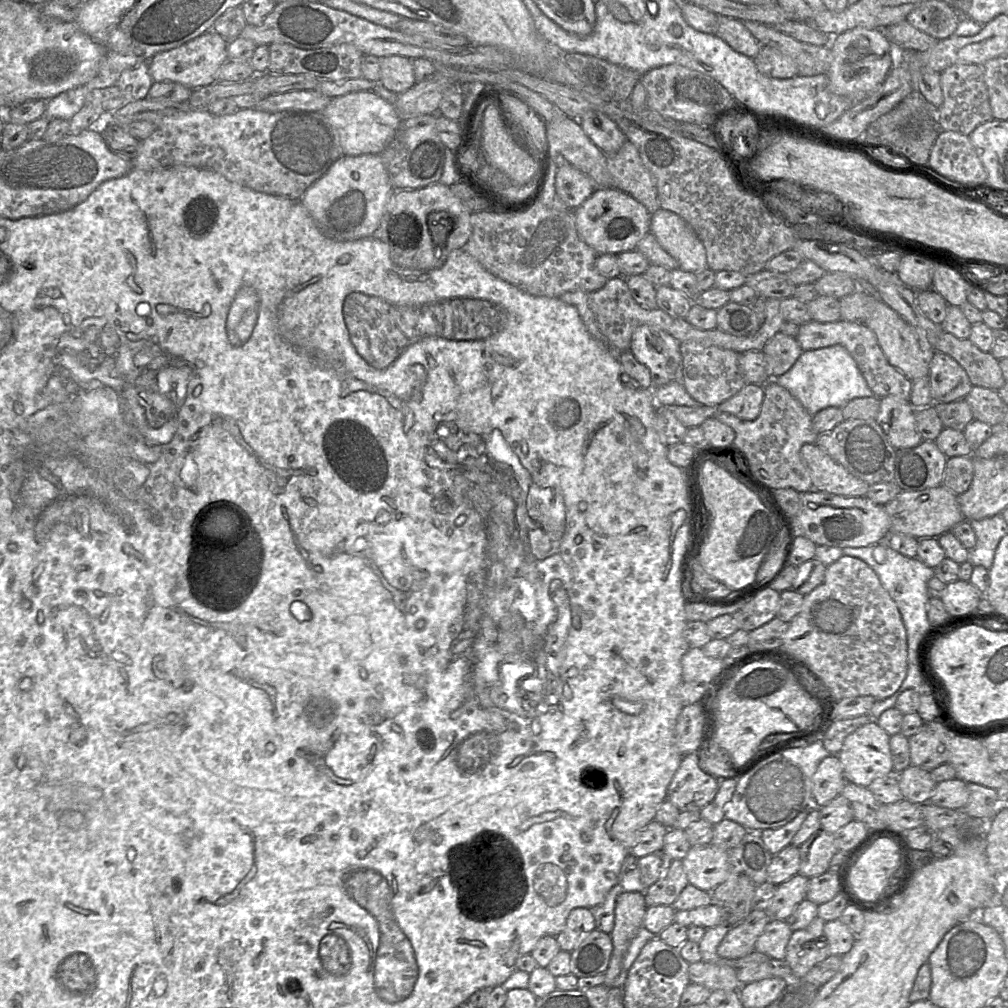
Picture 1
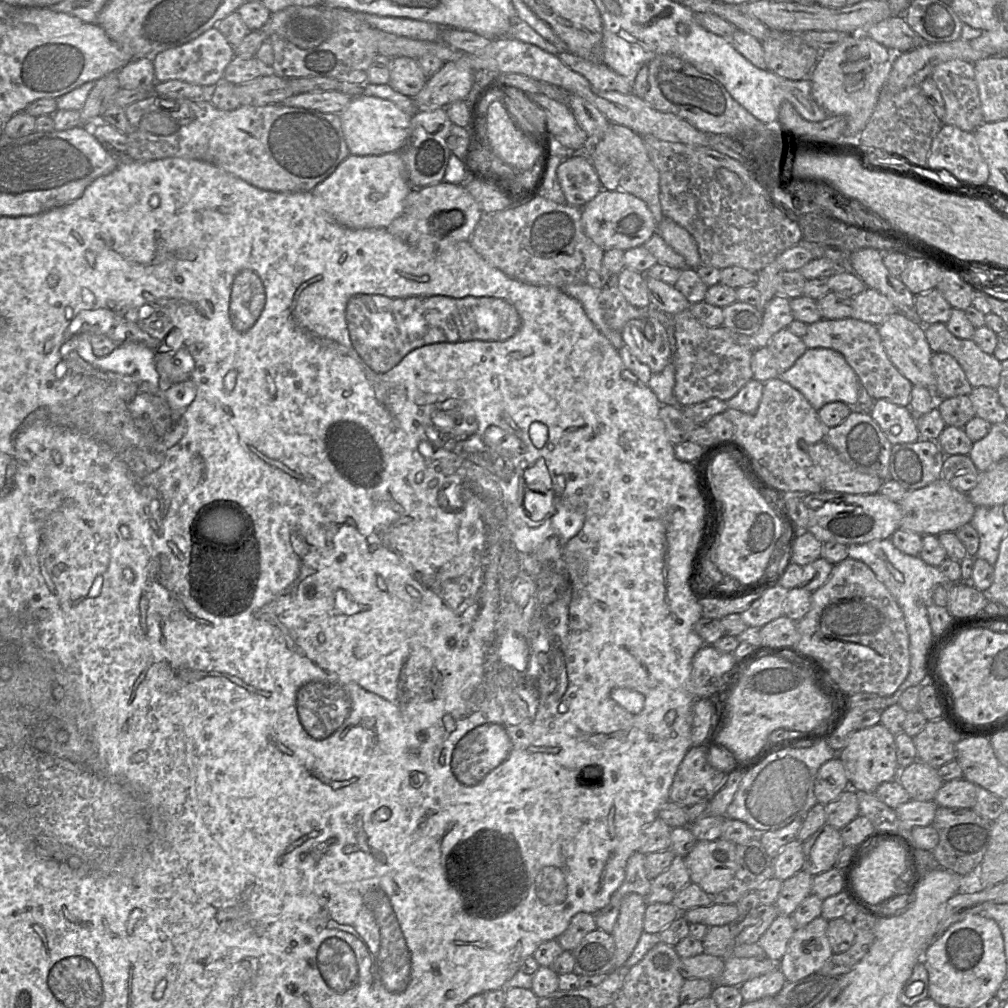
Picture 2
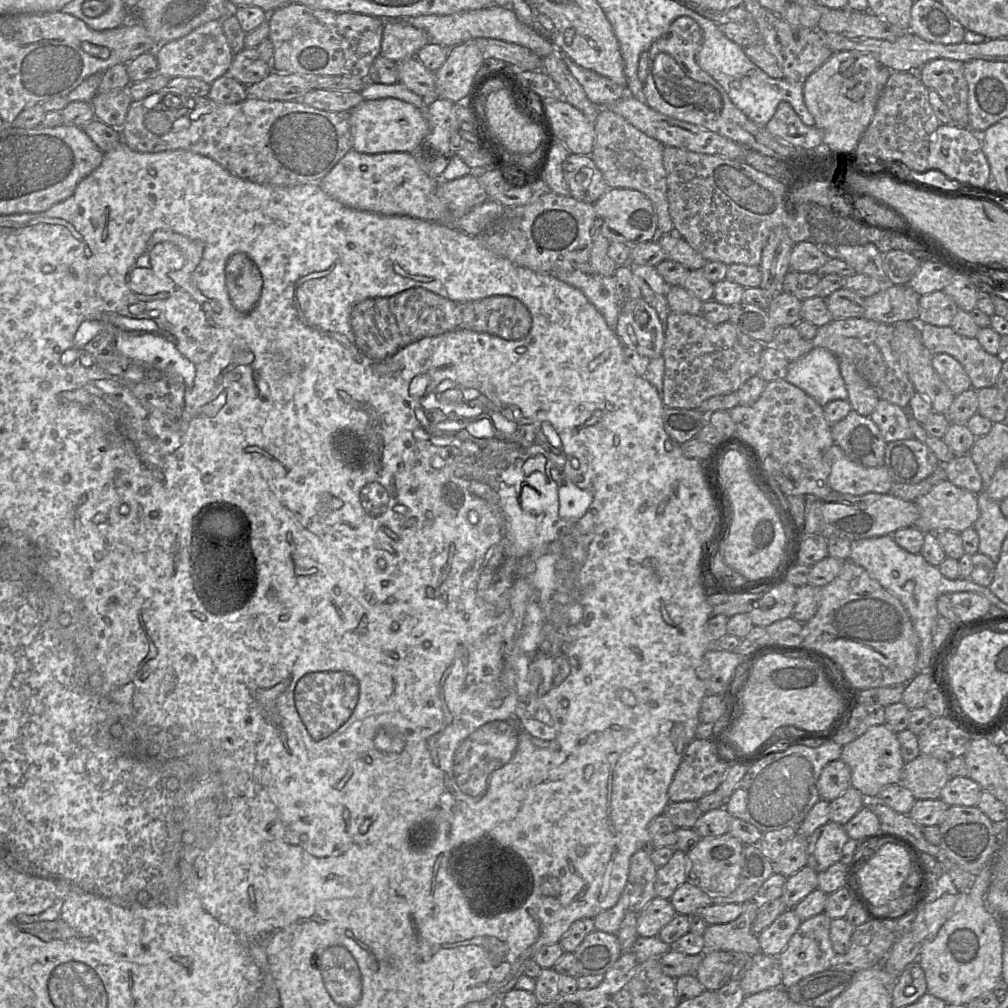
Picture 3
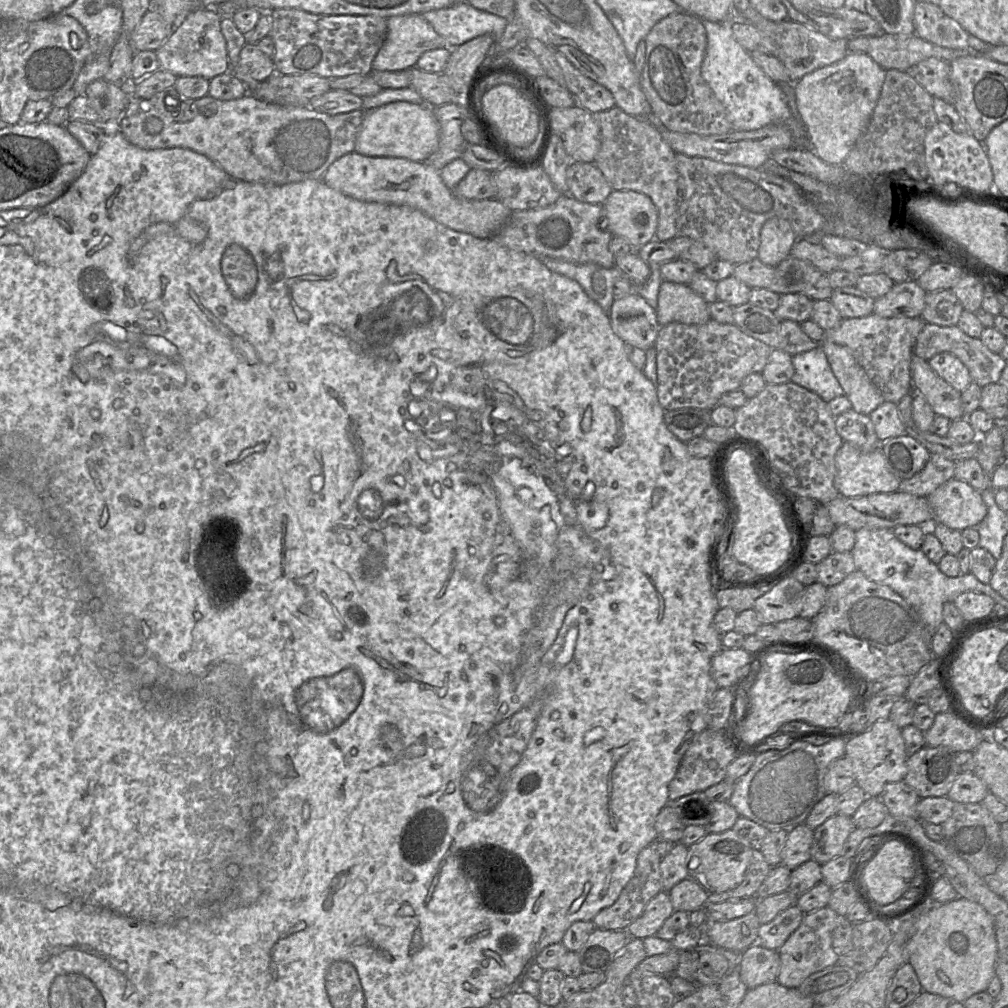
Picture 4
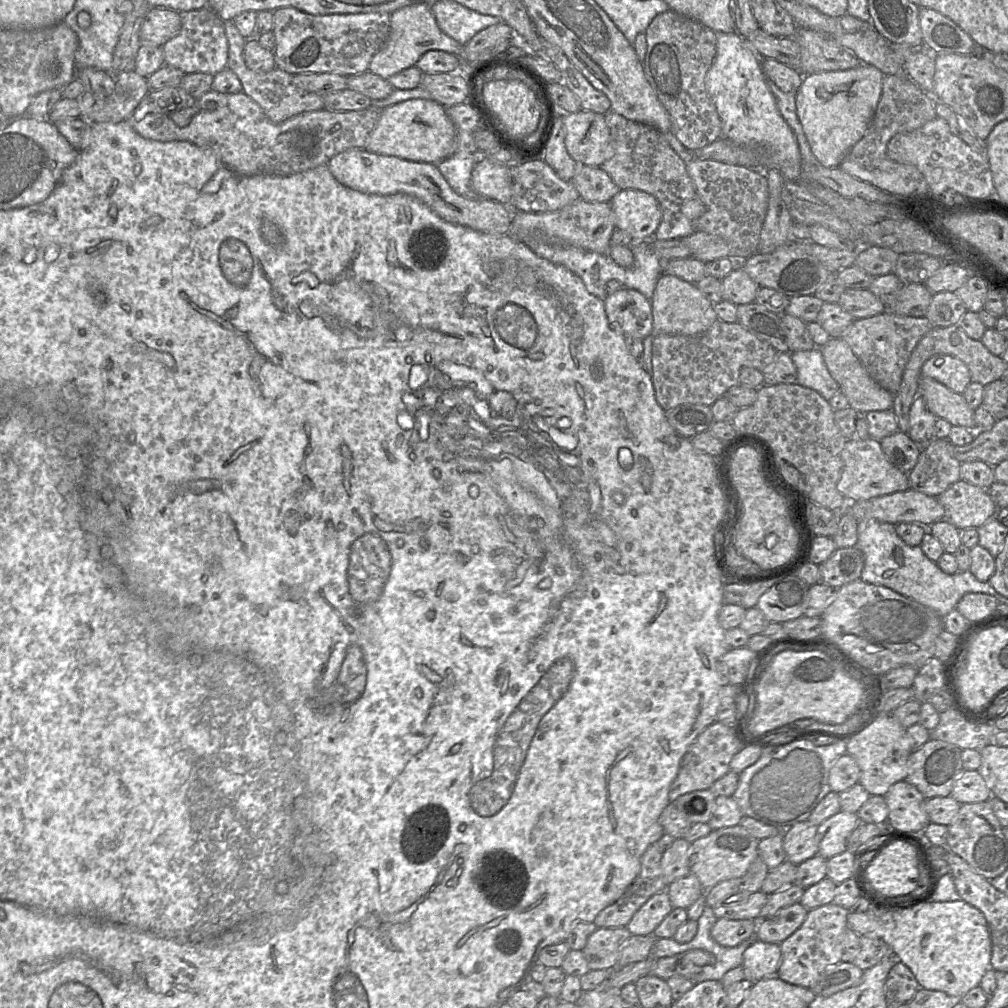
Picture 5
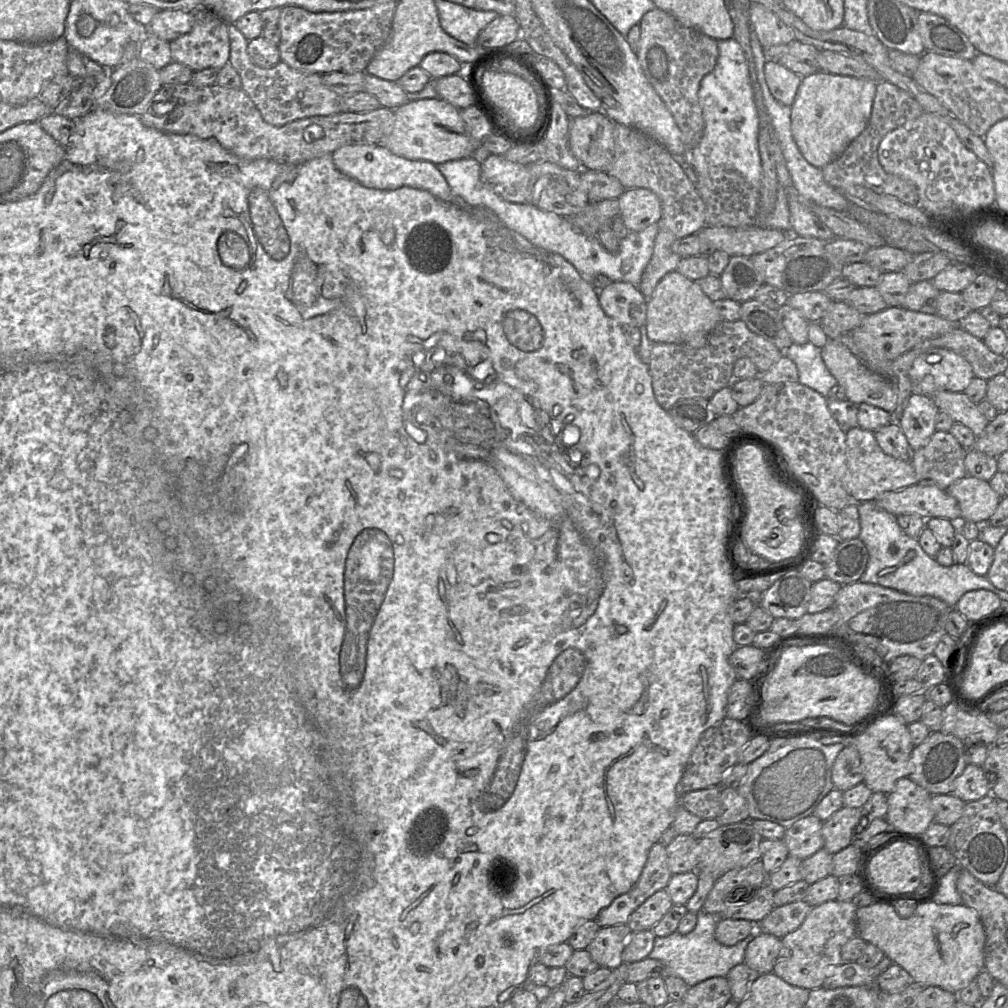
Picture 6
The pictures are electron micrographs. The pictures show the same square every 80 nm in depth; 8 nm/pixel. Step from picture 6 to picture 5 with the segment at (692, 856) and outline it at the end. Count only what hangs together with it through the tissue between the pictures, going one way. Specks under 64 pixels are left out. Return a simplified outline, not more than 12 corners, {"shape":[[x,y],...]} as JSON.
{"shape":[[675,839],[663,852],[666,887],[690,874],[690,845]]}

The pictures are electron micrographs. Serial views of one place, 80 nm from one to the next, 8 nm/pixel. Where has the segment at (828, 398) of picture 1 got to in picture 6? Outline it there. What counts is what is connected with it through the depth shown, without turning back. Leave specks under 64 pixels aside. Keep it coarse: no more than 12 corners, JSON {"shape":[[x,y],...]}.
{"shape":[[793,343],[784,355],[797,366],[800,384],[825,398],[837,380],[821,348]]}

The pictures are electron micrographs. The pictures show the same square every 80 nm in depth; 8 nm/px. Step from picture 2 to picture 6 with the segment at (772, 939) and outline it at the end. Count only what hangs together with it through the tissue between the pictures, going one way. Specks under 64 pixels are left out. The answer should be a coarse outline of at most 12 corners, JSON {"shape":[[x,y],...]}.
{"shape":[[805,901],[774,907],[756,931],[782,939],[812,908]]}

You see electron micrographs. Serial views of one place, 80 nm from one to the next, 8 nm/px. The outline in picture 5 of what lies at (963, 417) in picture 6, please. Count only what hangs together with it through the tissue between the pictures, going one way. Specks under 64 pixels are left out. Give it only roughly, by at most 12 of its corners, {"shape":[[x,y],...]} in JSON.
{"shape":[[922,377],[919,394],[937,418],[977,430],[963,394]]}

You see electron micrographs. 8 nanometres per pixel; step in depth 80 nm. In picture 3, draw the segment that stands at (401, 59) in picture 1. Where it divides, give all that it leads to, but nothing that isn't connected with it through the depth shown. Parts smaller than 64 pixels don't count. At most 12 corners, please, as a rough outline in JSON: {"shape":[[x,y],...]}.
{"shape":[[416,57],[397,64],[399,82],[425,101],[437,98],[435,72]]}

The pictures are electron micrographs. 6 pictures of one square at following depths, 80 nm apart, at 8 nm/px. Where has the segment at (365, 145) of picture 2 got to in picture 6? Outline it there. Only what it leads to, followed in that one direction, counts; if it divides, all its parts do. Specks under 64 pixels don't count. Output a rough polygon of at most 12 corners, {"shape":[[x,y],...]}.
{"shape":[[439,97],[392,110],[378,144],[436,166],[475,155],[460,110]]}

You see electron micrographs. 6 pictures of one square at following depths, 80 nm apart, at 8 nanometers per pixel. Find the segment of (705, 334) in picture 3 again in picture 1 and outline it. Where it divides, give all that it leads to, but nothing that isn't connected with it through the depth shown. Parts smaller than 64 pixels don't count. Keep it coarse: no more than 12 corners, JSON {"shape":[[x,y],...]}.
{"shape":[[680,343],[682,383],[717,407],[745,378],[733,350]]}

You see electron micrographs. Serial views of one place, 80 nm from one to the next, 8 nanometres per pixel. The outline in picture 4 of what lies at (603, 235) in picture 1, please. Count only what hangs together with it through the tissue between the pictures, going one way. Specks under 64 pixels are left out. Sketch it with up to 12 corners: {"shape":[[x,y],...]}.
{"shape":[[613,190],[602,229],[639,248],[655,238],[658,212],[647,195]]}

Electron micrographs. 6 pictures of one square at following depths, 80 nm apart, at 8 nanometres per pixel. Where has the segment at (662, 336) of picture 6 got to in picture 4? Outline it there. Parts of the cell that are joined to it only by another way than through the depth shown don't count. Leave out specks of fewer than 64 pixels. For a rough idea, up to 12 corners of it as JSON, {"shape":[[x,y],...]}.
{"shape":[[662,281],[661,326],[704,324],[709,304],[687,284]]}

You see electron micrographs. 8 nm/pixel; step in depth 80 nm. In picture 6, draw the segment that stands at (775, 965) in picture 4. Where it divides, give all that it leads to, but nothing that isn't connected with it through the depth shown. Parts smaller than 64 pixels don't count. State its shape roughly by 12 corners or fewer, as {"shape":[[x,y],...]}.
{"shape":[[755,931],[744,963],[760,975],[771,973],[780,938]]}

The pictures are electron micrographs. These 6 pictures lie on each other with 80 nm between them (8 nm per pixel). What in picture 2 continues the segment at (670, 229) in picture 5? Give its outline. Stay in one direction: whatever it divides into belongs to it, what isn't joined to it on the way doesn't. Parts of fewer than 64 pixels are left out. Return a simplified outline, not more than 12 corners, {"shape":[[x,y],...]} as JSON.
{"shape":[[610,123],[579,152],[603,189],[643,200],[665,217],[660,176],[642,136]]}

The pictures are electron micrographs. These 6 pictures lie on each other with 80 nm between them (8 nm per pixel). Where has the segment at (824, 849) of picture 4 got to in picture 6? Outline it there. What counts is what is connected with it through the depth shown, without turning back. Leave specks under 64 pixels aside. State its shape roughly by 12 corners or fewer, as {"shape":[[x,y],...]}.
{"shape":[[843,807],[823,823],[823,849],[852,845],[862,809]]}

